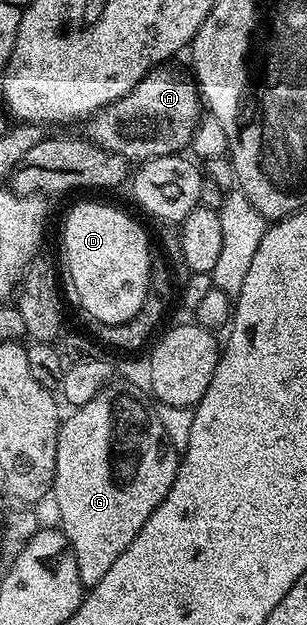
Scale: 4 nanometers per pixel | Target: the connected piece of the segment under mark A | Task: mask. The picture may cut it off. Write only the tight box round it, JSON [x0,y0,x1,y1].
[84,68,203,163]

